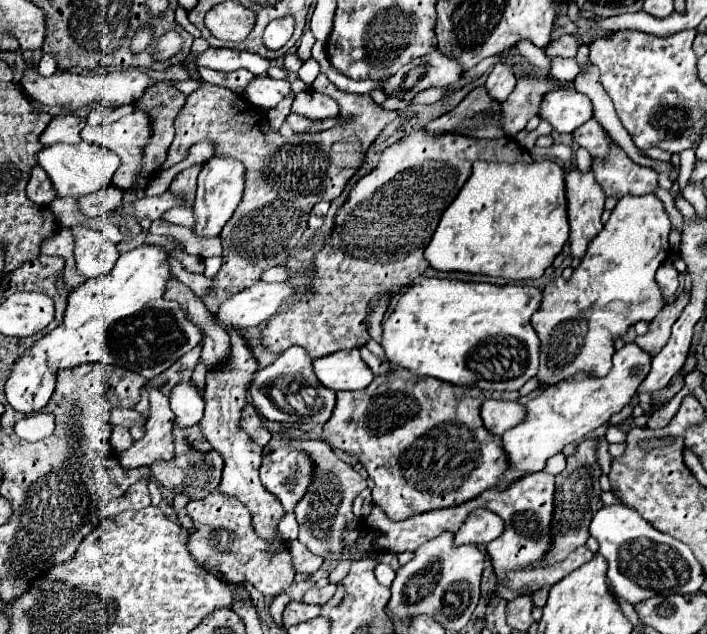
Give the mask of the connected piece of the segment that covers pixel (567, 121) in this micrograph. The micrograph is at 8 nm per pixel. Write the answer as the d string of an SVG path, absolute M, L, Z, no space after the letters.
M559 88L545 94L539 116L545 118L557 132L573 132L591 118L591 100L575 88Z

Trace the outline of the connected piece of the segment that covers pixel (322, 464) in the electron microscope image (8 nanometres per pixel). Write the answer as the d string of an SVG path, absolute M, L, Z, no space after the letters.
M323 440L301 442L297 448L309 450L313 462L319 468L313 476L313 486L309 486L309 494L305 494L295 510L299 522L299 542L303 542L315 556L321 556L327 564L337 564L343 556L343 534L347 524L357 520L353 514L353 500L363 488L367 488L367 482L359 472L353 470L351 464L339 460Z

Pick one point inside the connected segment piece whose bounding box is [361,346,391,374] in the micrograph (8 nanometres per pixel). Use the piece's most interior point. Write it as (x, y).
(371, 360)

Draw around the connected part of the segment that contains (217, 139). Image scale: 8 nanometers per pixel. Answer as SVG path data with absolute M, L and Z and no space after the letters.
M325 74L318 75L312 88L335 98L340 108L339 122L321 134L295 134L293 138L271 134L267 116L253 104L227 88L207 82L187 96L185 106L175 118L175 140L169 146L167 162L163 162L161 168L171 168L185 160L191 144L211 140L217 144L215 154L235 156L245 162L247 170L245 194L219 234L223 242L223 266L213 278L215 292L203 302L211 312L217 312L233 294L257 284L267 268L287 262L307 228L305 224L311 208L321 200L331 202L341 196L351 176L363 164L365 150L381 130L397 118L397 110L385 110L367 94L357 96L337 90Z

